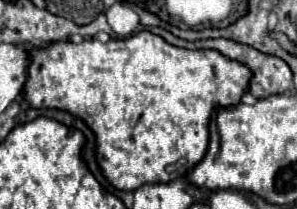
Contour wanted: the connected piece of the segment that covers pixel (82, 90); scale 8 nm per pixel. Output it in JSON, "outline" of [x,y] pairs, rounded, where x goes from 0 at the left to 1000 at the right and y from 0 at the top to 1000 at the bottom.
{"outline":[[[468,148],[455,167],[441,167],[434,187],[374,187],[360,206],[340,206],[327,187],[306,196],[279,196],[279,206],[239,206],[239,196],[192,196],[172,206],[158,225],[131,225],[104,244],[104,311],[98,311],[98,378],[84,397],[77,455],[91,464],[104,512],[185,512],[185,522],[212,522],[232,531],[259,560],[273,560],[320,636],[327,665],[327,780],[347,818],[347,837],[374,866],[380,895],[414,904],[414,914],[455,914],[495,876],[576,876],[603,847],[623,847],[684,751],[704,694],[704,560],[731,512],[785,512],[811,493],[818,445],[838,426],[838,388],[845,388],[845,330],[811,311],[805,292],[785,292],[744,254],[731,254],[724,234],[670,234],[670,244],[636,244],[636,234],[609,234],[609,225],[582,225],[569,215],[549,177],[515,167],[502,148]]]}

